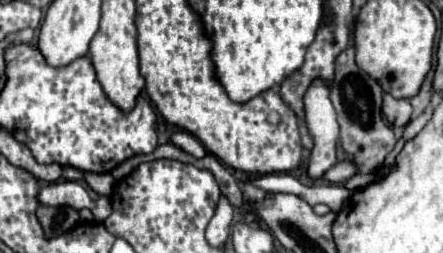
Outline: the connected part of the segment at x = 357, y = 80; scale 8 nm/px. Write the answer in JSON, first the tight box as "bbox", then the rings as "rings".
{"bbox":[330,46,396,172],"rings":[[[348,46],[336,58],[336,76],[330,90],[330,100],[338,114],[340,124],[340,144],[346,154],[360,164],[360,172],[378,170],[386,158],[386,154],[396,146],[396,136],[392,126],[382,118],[382,88],[376,80],[372,80],[364,70],[360,70],[354,62],[354,48]]]}

